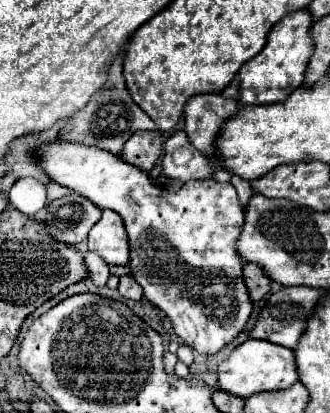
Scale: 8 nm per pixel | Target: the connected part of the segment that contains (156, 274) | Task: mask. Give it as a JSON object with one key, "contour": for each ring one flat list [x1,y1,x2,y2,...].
{"contour":[[52,143,48,147,40,147,36,155,44,171,56,183,84,195,98,209,112,209,122,217,130,241,128,267,132,269,134,279,142,285,144,297,168,315,174,333,182,339,184,345,192,347,200,355,216,355,242,333,254,305,242,275,244,261,236,251,236,243,244,225,244,211,232,183,198,179,184,183,178,193,170,193,154,183,148,177,148,171,132,167,120,157,108,151,100,151,96,147,80,147,76,143]]}

